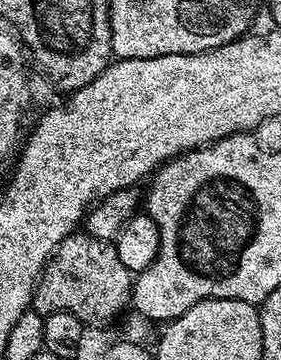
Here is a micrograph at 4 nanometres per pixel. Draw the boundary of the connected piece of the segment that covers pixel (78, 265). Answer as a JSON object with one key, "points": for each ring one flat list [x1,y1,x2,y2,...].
{"points":[[75,231,70,234,69,237,65,237,60,244,58,244,58,249,54,254,50,256,49,261,47,261,46,266,42,269,42,275,38,278,38,286,34,289,34,299,32,302,32,307,34,310,40,314,48,313,71,313,76,315,76,319,80,319,83,326,90,327,90,325,95,325,96,328,102,329,105,325,110,325,119,320,131,308,132,305,132,290,134,287,134,277,128,267,124,267,123,263,120,261,120,256,117,255,117,247,114,243,108,241,101,241,95,237,90,236,89,233,85,231]]}

